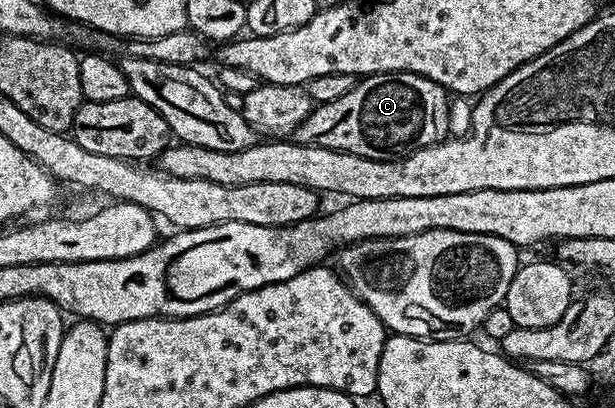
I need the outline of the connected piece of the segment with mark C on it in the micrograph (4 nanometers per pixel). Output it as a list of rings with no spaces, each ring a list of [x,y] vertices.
[[[376,72],[372,76],[363,76],[352,86],[352,90],[348,90],[348,94],[344,94],[341,98],[336,98],[336,102],[328,102],[327,104],[319,104],[308,114],[308,118],[304,118],[301,126],[294,131],[292,137],[293,143],[307,144],[308,146],[324,146],[328,150],[340,150],[348,154],[356,154],[360,158],[372,158],[373,160],[400,160],[404,156],[410,155],[411,152],[427,148],[438,143],[439,140],[447,139],[449,130],[449,114],[447,112],[448,93],[436,82],[432,82],[428,78],[424,78],[415,72]]]

